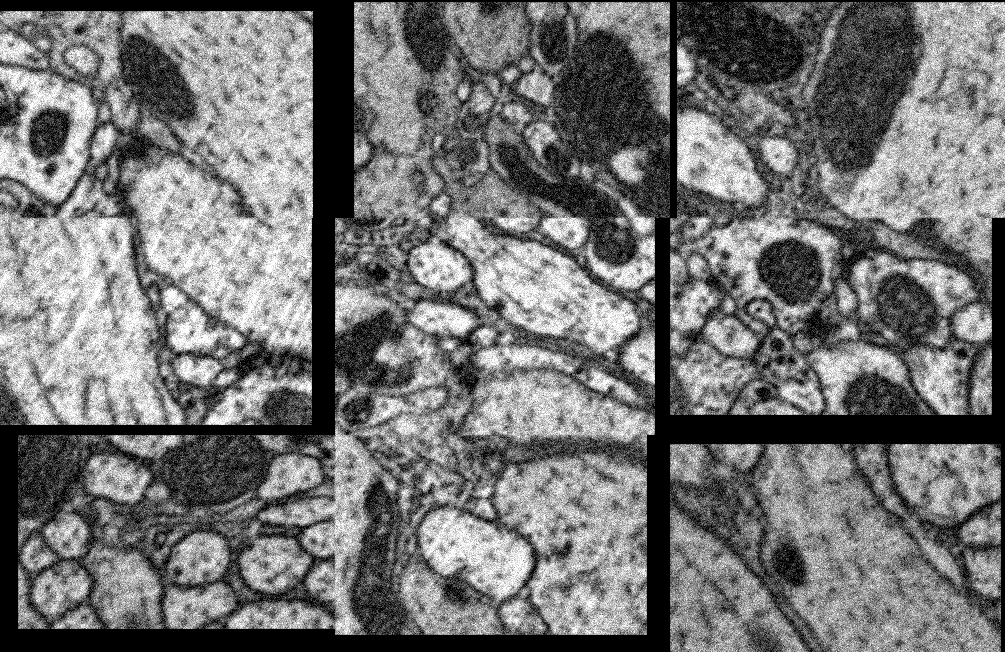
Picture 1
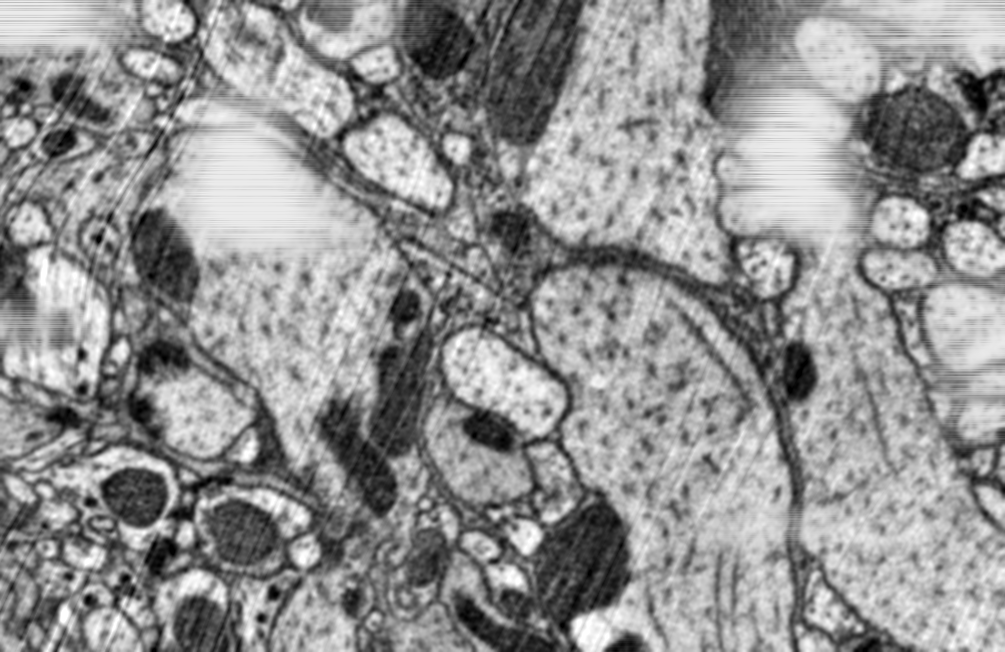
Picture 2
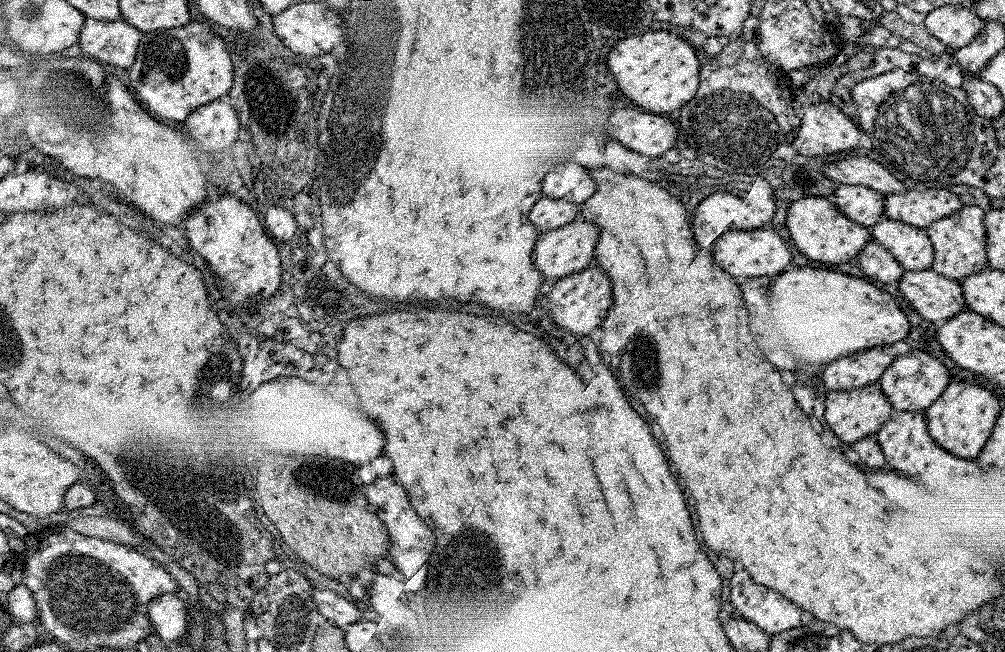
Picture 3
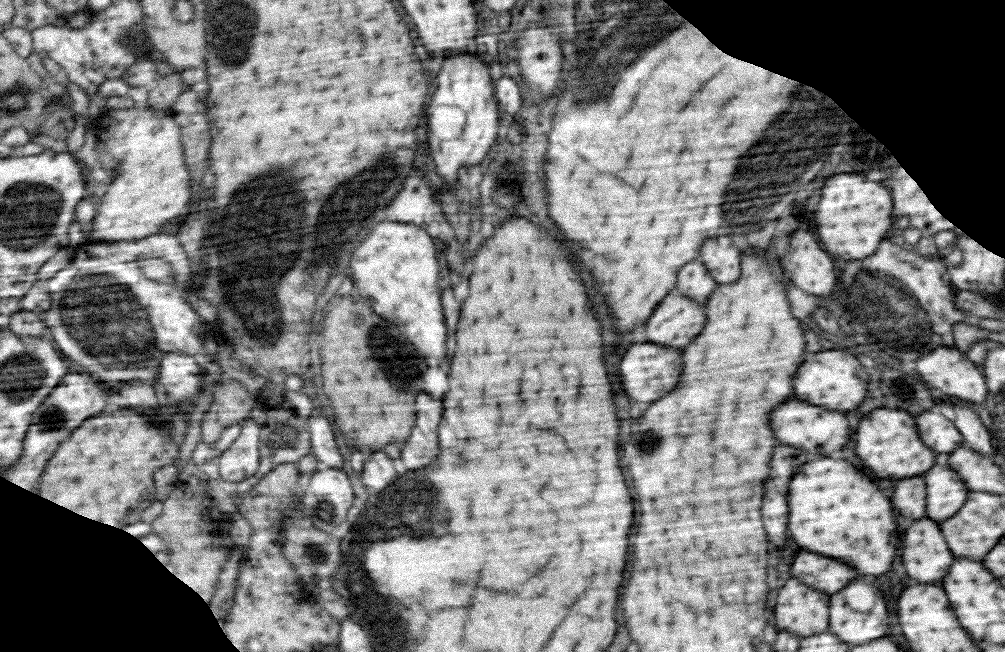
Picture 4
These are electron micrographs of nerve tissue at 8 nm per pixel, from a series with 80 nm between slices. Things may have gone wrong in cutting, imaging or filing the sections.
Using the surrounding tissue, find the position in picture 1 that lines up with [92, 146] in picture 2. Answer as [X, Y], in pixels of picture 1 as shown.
[391, 409]

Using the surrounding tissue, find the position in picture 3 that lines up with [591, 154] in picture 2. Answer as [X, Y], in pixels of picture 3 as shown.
[406, 232]

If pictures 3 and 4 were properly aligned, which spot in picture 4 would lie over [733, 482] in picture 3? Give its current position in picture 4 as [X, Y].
[677, 581]

